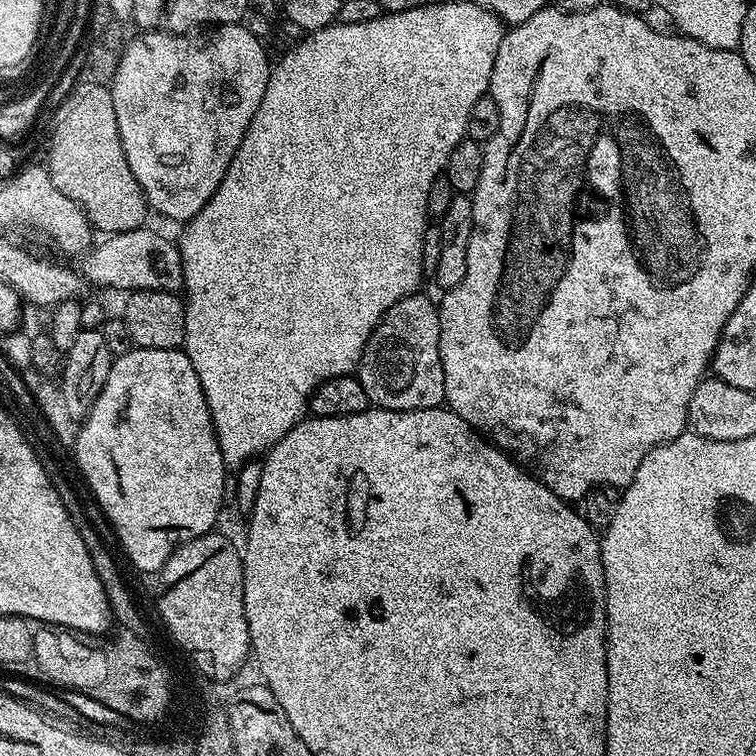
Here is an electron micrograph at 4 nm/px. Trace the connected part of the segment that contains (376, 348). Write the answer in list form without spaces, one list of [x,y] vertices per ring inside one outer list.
[[[420,295],[407,296],[390,306],[366,342],[358,365],[358,378],[362,382],[362,390],[366,390],[369,405],[395,412],[409,412],[439,408],[445,403],[444,371],[440,357],[440,310],[435,299]]]

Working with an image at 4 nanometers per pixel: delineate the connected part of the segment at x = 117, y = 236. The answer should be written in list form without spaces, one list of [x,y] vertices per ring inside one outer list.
[[[141,226],[132,231],[111,233],[102,243],[97,243],[98,256],[89,255],[82,269],[82,276],[88,281],[108,288],[120,290],[122,294],[146,289],[162,289],[164,292],[181,291],[184,284],[179,247],[162,234]]]

